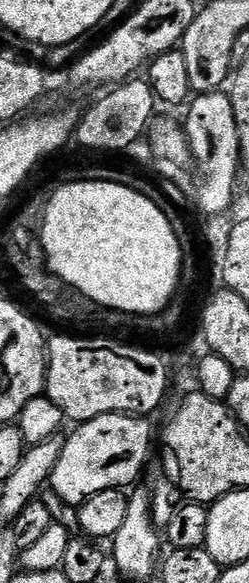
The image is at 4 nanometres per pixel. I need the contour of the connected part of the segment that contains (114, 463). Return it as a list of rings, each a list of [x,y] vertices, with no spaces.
[[[101,415],[87,423],[79,423],[67,439],[62,443],[62,452],[56,461],[56,469],[51,473],[48,483],[64,503],[80,505],[88,497],[96,493],[104,493],[104,489],[126,489],[142,475],[142,466],[150,455],[150,422],[146,417],[137,415]]]

